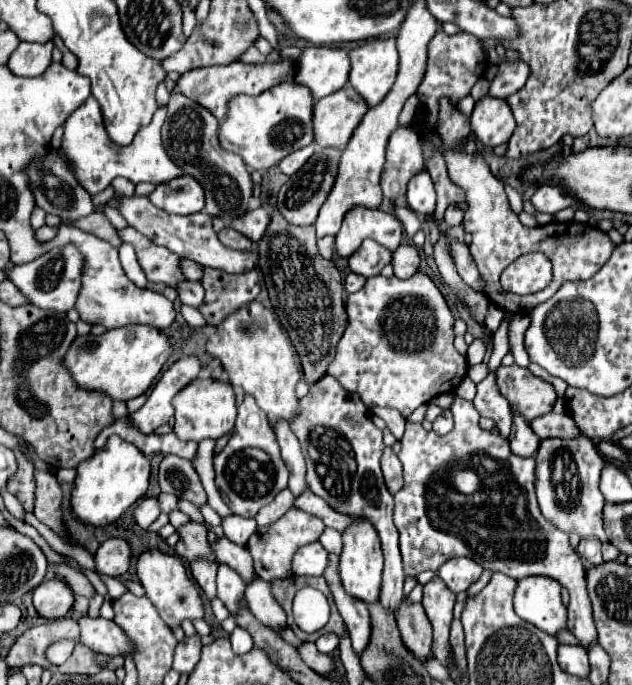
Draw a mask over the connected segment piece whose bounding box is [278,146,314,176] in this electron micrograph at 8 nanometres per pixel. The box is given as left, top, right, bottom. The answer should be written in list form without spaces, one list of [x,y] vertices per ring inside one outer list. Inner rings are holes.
[[[306,146],[306,148],[300,148],[296,152],[292,152],[290,156],[286,156],[286,160],[280,160],[278,168],[286,174],[286,176],[292,176],[298,168],[302,168],[302,164],[312,156],[314,152],[314,146]]]

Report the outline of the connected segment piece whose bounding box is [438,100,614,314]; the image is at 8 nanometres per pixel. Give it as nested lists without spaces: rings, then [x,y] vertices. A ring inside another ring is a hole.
[[[448,100],[440,102],[438,132],[448,148],[444,160],[446,160],[450,178],[468,192],[466,194],[468,210],[464,214],[462,224],[464,224],[464,230],[472,234],[470,254],[484,280],[484,294],[488,296],[490,304],[494,304],[500,310],[510,312],[510,314],[530,314],[538,304],[542,304],[544,300],[550,300],[550,296],[556,294],[556,290],[562,286],[564,280],[586,280],[586,278],[594,276],[594,272],[598,272],[598,268],[602,268],[602,264],[606,264],[606,260],[610,260],[610,252],[614,250],[614,244],[608,238],[608,234],[602,232],[600,228],[592,228],[588,224],[580,224],[574,220],[572,222],[550,222],[550,224],[536,226],[536,228],[522,226],[518,216],[512,212],[512,208],[508,204],[502,182],[496,176],[492,176],[484,158],[478,152],[464,154],[460,150],[460,142],[466,136],[470,136],[470,122],[462,116],[462,112],[458,108],[454,110]],[[528,252],[544,252],[552,260],[552,266],[556,268],[556,280],[552,280],[552,284],[548,288],[528,294],[528,296],[510,294],[500,286],[500,274],[518,256],[528,254]]]

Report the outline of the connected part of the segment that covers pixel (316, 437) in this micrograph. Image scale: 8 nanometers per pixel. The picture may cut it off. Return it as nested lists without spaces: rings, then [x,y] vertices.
[[[324,376],[322,380],[314,382],[308,396],[300,400],[300,406],[304,412],[300,412],[290,428],[300,440],[302,454],[306,458],[306,482],[310,490],[316,496],[324,498],[334,510],[350,516],[362,516],[376,526],[384,552],[380,602],[384,604],[384,608],[396,610],[400,600],[404,598],[402,584],[406,576],[398,550],[398,530],[392,522],[394,500],[386,490],[380,472],[380,456],[384,450],[382,430],[374,426],[372,414],[362,404],[362,400],[356,394],[346,392],[346,388],[342,388],[342,384],[334,380],[334,376]]]

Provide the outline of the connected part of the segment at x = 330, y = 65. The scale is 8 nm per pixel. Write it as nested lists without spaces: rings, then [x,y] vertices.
[[[304,48],[296,64],[294,80],[310,88],[314,100],[320,100],[346,86],[350,56],[344,48]]]

